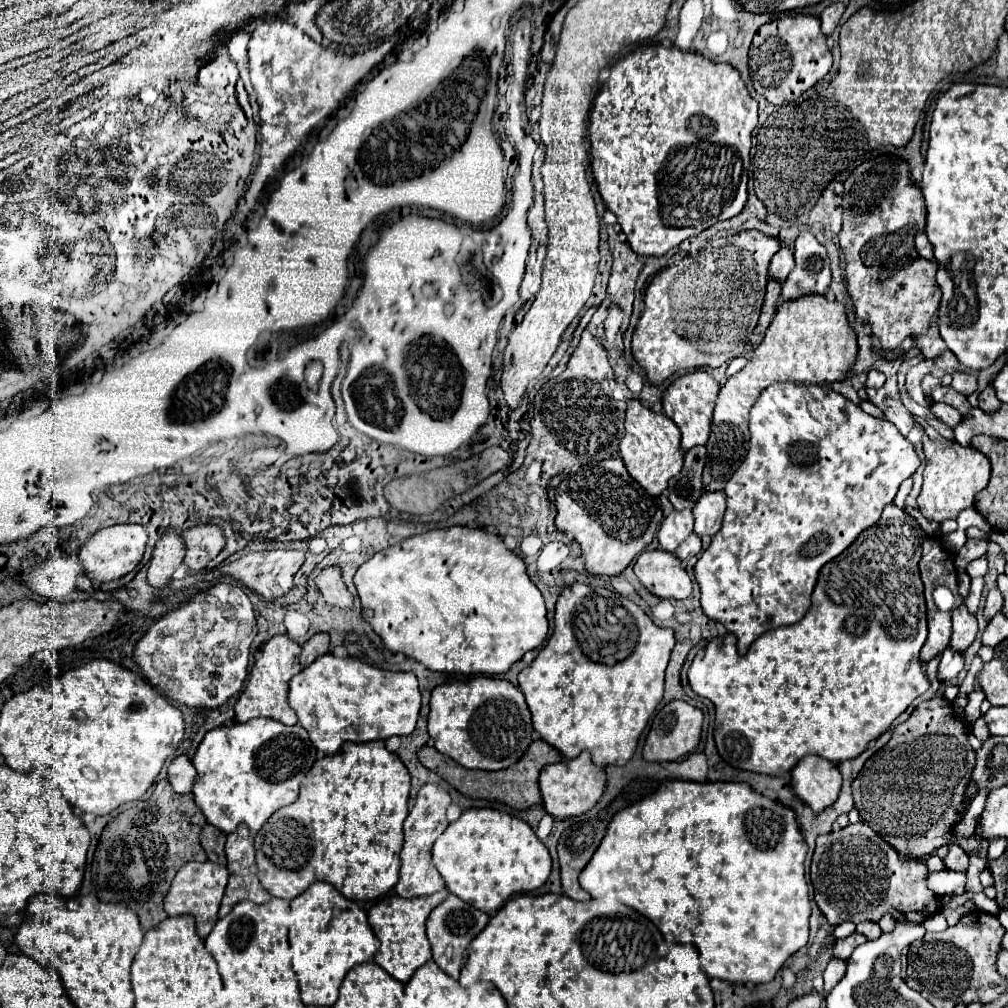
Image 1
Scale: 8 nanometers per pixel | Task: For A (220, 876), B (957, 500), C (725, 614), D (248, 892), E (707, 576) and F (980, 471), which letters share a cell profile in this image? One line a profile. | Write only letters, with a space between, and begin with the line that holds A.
A
B F
C E
D

